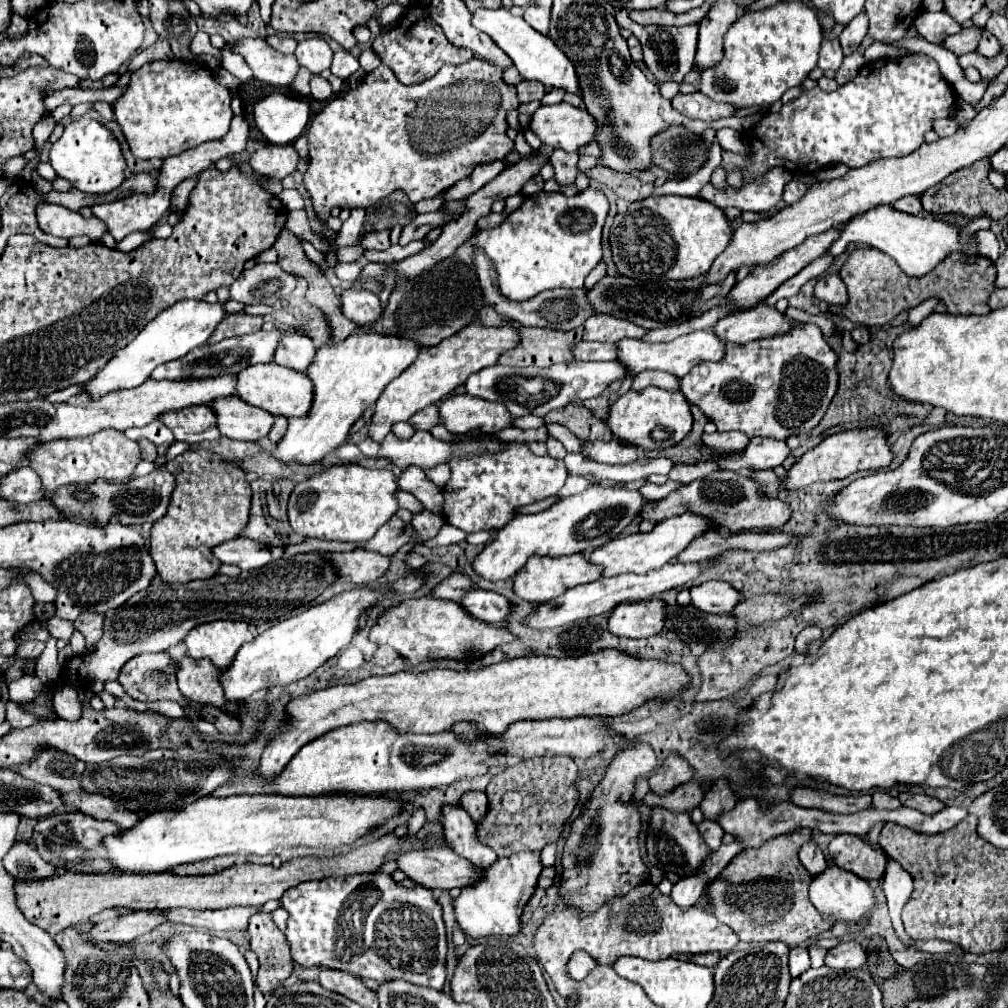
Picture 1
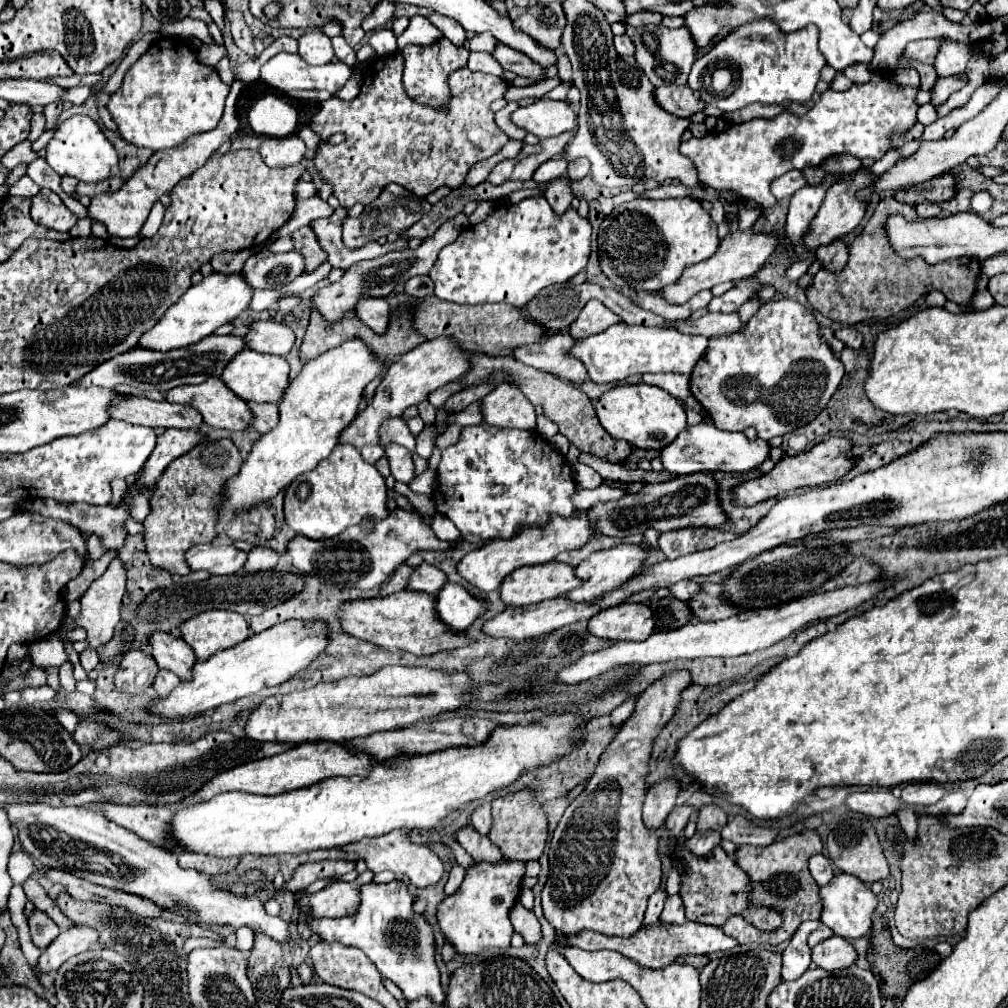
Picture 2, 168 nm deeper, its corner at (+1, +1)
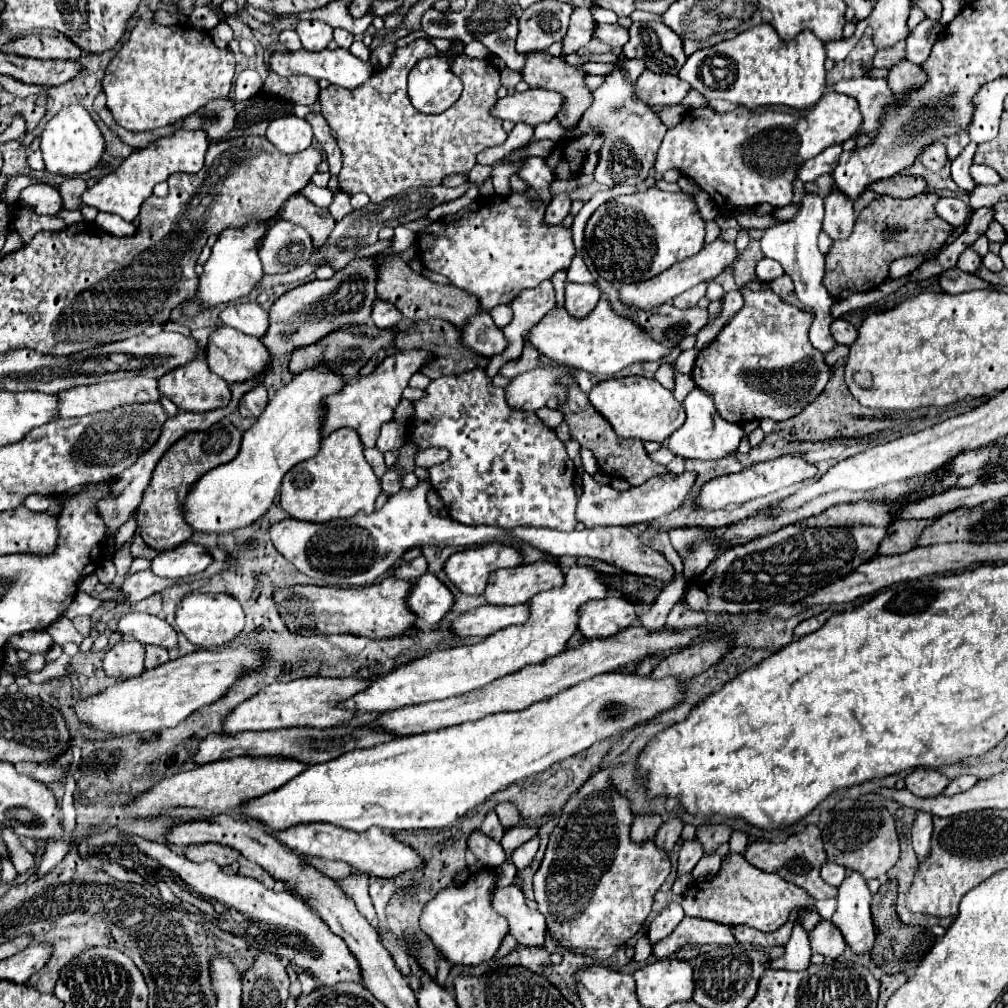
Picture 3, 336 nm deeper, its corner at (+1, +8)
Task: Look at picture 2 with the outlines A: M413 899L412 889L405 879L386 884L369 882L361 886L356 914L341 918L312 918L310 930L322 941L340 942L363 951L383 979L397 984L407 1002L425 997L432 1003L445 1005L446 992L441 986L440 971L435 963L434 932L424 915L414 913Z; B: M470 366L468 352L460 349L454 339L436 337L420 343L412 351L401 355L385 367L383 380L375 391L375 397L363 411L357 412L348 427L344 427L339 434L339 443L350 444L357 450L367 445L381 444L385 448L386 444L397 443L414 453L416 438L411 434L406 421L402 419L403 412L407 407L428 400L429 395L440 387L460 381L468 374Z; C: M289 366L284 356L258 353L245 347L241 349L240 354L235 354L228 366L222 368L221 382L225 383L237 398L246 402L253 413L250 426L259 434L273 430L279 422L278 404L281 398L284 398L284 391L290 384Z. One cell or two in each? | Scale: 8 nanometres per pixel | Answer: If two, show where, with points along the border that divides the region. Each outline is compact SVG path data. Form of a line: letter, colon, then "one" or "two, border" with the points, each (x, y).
A: one
B: two, border (400, 416), (397, 415), (389, 418), (379, 428), (380, 443)
C: two, border (246, 402), (275, 402), (277, 404)

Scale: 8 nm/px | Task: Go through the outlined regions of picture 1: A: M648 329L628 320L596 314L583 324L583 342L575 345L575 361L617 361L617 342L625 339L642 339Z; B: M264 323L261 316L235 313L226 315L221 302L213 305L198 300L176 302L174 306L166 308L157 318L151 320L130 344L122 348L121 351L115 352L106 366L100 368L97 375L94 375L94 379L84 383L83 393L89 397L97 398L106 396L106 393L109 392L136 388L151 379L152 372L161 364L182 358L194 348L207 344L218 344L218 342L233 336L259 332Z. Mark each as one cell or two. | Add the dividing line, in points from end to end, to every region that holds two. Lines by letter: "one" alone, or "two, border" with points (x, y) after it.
A: two, border (583, 341), (594, 340), (616, 343)
B: two, border (225, 314), (213, 329), (208, 338), (208, 343)

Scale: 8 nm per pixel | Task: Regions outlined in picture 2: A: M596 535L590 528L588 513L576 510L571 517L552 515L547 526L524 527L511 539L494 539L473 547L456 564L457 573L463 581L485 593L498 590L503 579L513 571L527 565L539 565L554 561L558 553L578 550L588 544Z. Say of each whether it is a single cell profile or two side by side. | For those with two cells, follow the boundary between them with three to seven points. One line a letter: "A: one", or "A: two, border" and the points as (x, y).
A: one

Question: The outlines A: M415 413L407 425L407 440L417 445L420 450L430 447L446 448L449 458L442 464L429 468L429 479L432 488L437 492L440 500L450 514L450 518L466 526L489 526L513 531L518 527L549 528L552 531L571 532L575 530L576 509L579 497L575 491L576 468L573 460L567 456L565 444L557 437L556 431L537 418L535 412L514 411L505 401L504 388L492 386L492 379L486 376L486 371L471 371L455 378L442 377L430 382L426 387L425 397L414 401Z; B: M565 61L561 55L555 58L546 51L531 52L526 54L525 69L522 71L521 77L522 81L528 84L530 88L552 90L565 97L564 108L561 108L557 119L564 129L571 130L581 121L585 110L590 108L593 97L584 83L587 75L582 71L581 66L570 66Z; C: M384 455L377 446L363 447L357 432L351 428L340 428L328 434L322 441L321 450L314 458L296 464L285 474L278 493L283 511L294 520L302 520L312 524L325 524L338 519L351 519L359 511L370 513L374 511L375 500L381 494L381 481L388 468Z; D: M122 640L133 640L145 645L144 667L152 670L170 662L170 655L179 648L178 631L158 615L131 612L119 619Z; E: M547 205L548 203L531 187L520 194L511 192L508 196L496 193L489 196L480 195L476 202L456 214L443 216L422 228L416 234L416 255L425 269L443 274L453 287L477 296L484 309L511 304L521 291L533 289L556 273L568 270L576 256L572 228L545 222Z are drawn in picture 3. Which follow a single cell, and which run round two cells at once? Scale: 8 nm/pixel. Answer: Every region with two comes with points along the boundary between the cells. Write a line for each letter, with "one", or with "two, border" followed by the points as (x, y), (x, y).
A: one
B: one
C: two, border (364, 447), (364, 458), (379, 479)
D: two, border (145, 646), (147, 644), (157, 645), (171, 652)
E: one

